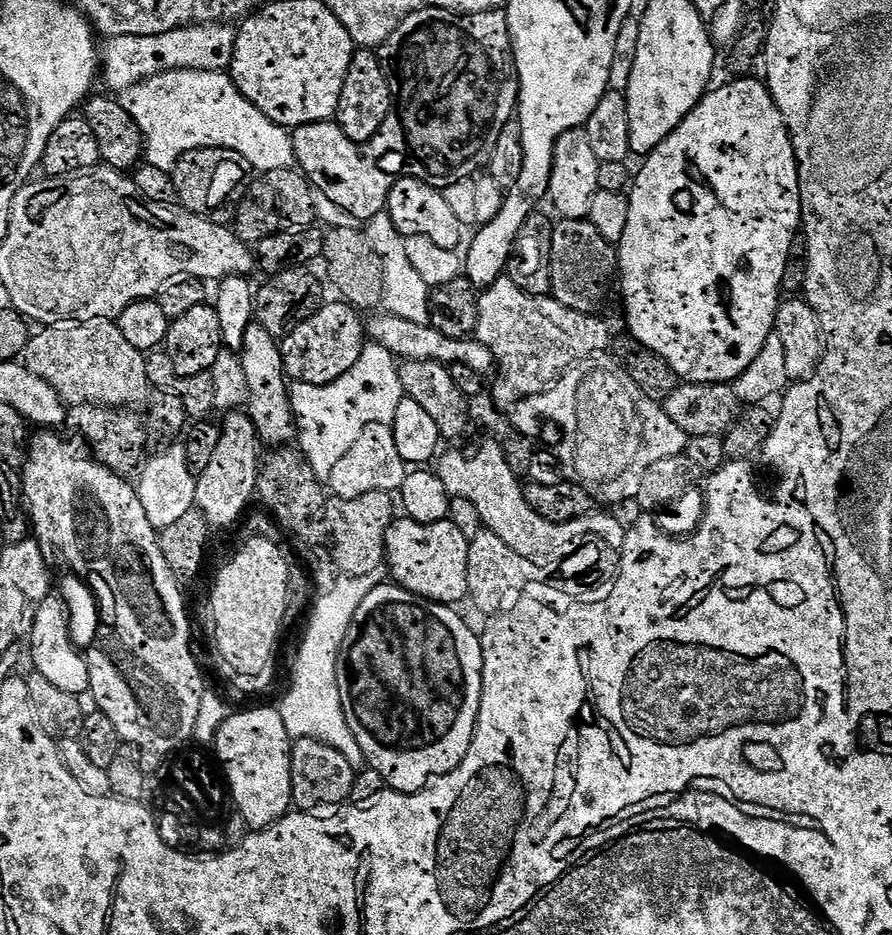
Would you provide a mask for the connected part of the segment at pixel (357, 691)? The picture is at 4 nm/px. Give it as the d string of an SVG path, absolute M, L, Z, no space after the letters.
M385 582L370 590L370 594L366 594L366 602L362 602L362 606L358 606L358 614L354 614L354 622L348 631L346 659L342 664L347 676L341 679L340 690L344 693L347 707L350 709L348 725L354 738L358 738L358 746L362 746L367 767L378 770L378 774L382 774L385 785L391 791L420 792L423 788L429 787L437 778L453 772L466 758L472 745L484 689L484 646L480 642L477 630L468 620L464 621L456 611L455 607L447 604L435 604L433 600L423 600L422 597L415 596L413 592L406 591L395 582Z

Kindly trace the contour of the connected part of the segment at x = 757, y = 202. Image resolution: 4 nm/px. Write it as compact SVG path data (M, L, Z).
M732 78L729 84L724 84L721 88L713 87L698 102L698 106L694 106L694 110L690 110L690 114L686 114L686 118L673 132L660 143L653 152L648 153L644 164L635 173L634 179L630 185L630 195L628 196L628 205L630 206L630 218L626 220L626 234L622 234L618 245L618 255L620 257L620 270L618 273L618 288L624 291L624 316L628 319L627 331L635 340L642 342L642 346L646 346L646 350L654 350L654 354L658 354L658 358L662 358L670 366L670 370L674 370L674 374L685 384L729 384L733 380L744 373L750 366L750 362L754 362L754 358L758 358L758 354L762 354L762 346L766 346L766 342L774 334L776 327L776 312L782 303L782 289L784 286L784 275L786 274L786 262L790 258L790 250L792 244L798 239L798 233L802 228L802 217L800 215L800 175L798 174L798 166L796 165L796 155L794 154L794 146L792 139L788 133L786 122L782 118L782 114L778 110L778 106L774 102L772 95L768 93L767 83L754 80L755 78Z

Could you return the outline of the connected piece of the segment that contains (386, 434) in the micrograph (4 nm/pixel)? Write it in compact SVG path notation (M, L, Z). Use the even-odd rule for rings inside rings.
M375 424L366 426L362 434L358 434L358 442L342 454L342 458L334 466L330 478L326 482L326 488L337 501L364 500L375 492L399 493L400 488L406 482L410 465L404 461L402 454L398 454L398 446L394 443L394 434L391 424Z

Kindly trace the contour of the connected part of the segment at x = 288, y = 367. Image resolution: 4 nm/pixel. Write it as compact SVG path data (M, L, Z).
M325 303L313 316L296 325L280 340L280 353L289 381L326 386L342 378L342 374L346 374L346 370L350 370L350 366L362 358L366 343L365 317L360 317L363 315L351 304L339 303Z

